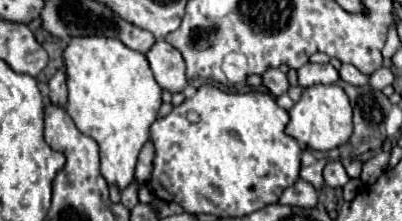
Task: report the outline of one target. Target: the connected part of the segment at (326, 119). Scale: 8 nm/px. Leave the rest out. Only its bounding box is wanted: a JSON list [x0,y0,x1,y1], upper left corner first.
[286,84,352,150]

